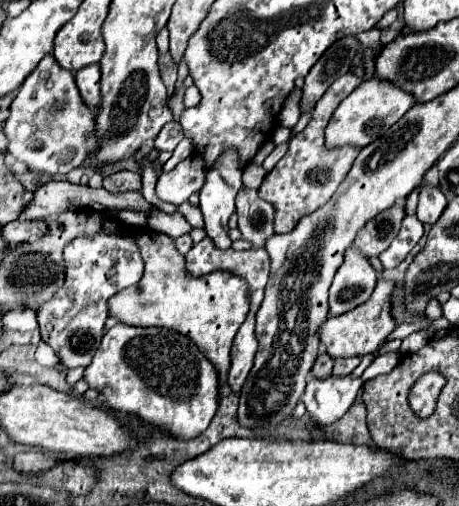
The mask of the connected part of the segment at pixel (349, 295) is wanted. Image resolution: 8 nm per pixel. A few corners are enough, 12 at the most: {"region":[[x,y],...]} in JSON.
{"region":[[356,247],[330,287],[330,315],[342,315],[372,295],[370,259]]}

